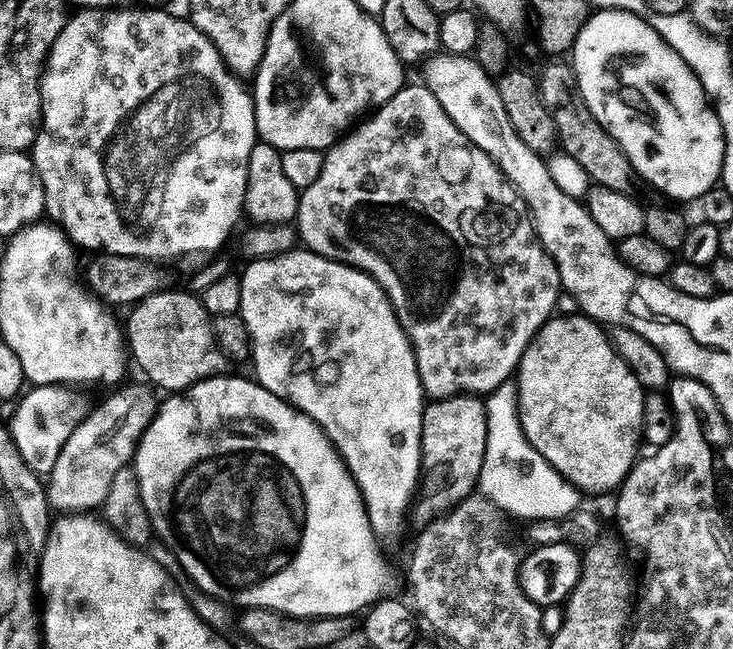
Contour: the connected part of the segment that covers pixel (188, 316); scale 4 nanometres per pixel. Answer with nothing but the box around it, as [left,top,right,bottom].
[126,290,199,394]

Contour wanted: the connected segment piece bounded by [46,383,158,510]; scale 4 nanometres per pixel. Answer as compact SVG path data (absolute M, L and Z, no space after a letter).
M147 383L128 384L112 392L100 406L93 407L79 426L66 438L58 462L46 476L48 503L58 510L81 508L90 510L103 505L118 470L129 467L136 445L147 431L158 411L157 393Z

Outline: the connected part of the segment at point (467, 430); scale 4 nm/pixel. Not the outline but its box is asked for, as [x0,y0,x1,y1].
[416,395,488,526]

